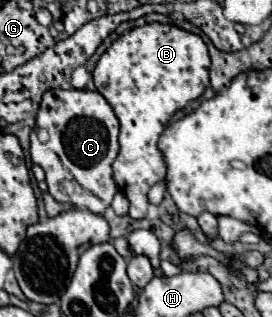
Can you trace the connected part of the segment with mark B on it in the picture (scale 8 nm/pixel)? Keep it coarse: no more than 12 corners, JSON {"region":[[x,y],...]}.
{"region":[[177,26],[119,36],[93,80],[119,124],[113,178],[145,218],[157,140],[209,86],[205,42]]}

